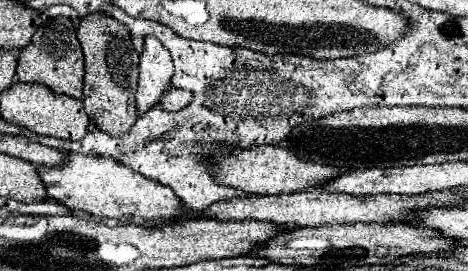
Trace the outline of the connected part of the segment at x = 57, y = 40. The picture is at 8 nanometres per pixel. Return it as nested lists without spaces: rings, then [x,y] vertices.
[[[49,18],[37,28],[29,46],[19,54],[17,78],[25,84],[45,84],[55,94],[65,94],[71,98],[83,96],[83,50],[69,18]]]

